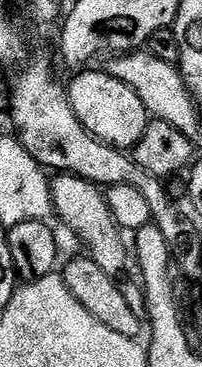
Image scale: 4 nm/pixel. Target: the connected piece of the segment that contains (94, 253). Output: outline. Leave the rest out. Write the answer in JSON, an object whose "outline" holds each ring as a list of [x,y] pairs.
{"outline":[[[59,174],[53,180],[54,209],[57,218],[62,218],[66,227],[71,227],[78,234],[78,239],[87,247],[89,258],[100,265],[100,269],[111,273],[119,273],[126,267],[126,243],[121,227],[114,223],[112,213],[106,204],[103,188],[82,179],[78,175]]]}

